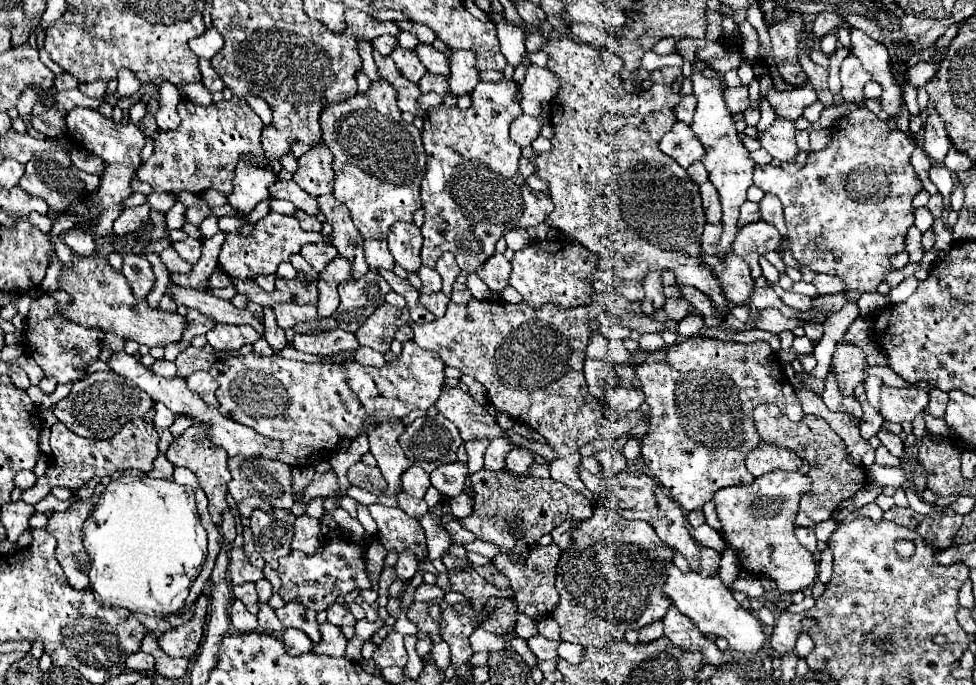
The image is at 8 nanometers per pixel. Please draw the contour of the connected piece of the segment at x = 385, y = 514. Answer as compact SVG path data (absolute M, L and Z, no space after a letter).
M384 505L368 506L374 522L378 524L378 538L386 546L386 550L412 550L418 560L426 554L424 530L418 520L410 518L398 508L386 508Z

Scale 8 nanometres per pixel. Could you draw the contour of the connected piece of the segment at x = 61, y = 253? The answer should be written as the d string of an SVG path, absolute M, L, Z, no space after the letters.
M50 236L49 240L55 249L58 259L64 264L71 264L76 254L61 239Z

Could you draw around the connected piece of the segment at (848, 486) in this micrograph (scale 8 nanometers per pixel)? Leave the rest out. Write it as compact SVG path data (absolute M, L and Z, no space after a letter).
M760 404L760 406L756 406L754 420L756 420L756 428L758 428L758 434L760 434L762 440L794 450L812 468L816 464L814 488L810 492L802 494L800 510L798 510L798 516L794 520L794 526L814 528L818 522L832 518L832 512L838 508L838 504L852 498L858 490L864 488L864 484L866 484L864 468L852 464L852 458L846 452L844 440L826 424L826 420L808 414L800 422L792 422L780 412L780 408L776 404Z

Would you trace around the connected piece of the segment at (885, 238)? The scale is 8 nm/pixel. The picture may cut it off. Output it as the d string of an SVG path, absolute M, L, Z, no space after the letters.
M848 54L846 60L842 62L840 78L842 78L842 98L846 102L856 104L858 108L838 120L838 124L832 128L828 146L820 152L808 154L806 166L794 176L770 164L756 166L754 186L758 186L766 194L774 194L782 202L794 258L814 272L840 276L846 282L844 294L850 300L858 300L860 294L864 292L876 292L876 286L884 280L884 274L892 268L888 256L904 250L906 232L914 224L912 198L922 190L922 184L910 166L910 154L916 150L912 134L888 128L874 116L874 112L862 106L866 102L864 84L870 82L872 76L862 68L860 60L854 54Z

